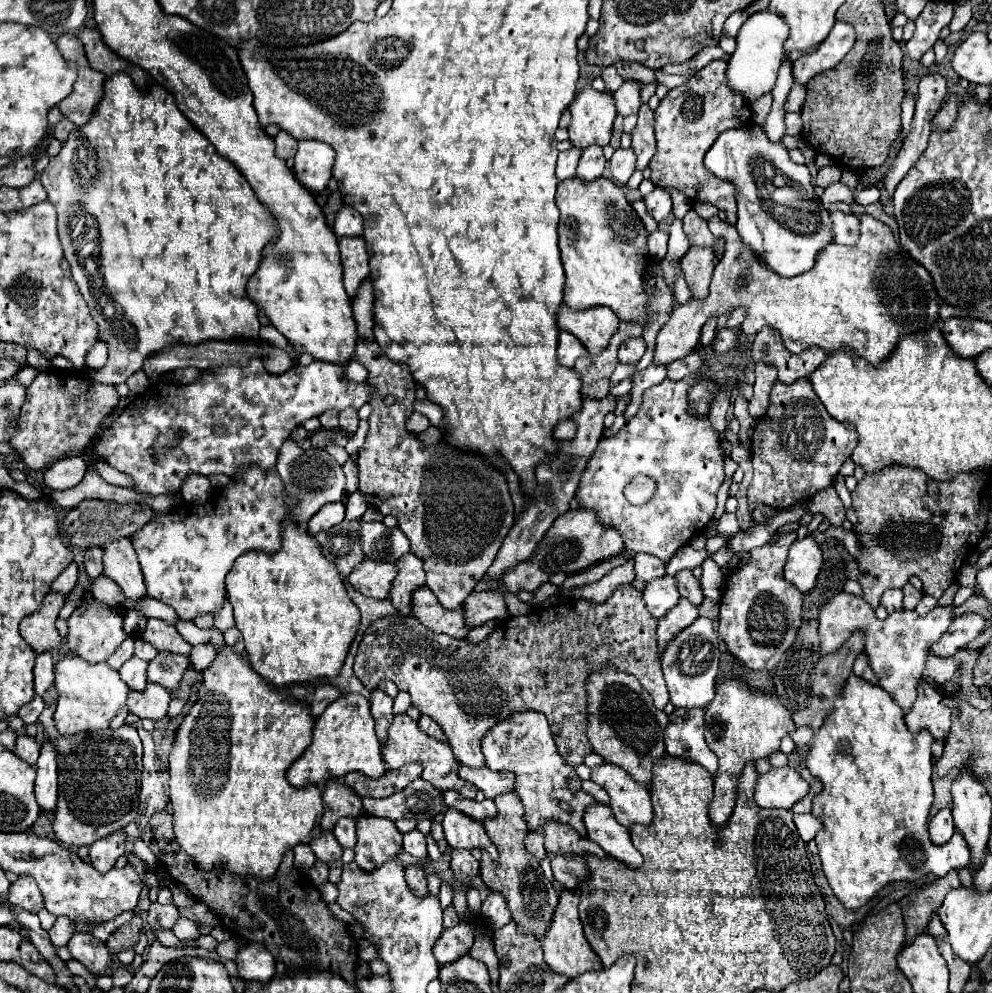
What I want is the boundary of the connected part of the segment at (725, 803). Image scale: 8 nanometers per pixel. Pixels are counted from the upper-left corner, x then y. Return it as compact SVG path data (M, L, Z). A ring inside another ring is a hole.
M724 679L722 683L716 685L716 695L712 699L712 703L704 709L704 735L706 735L706 743L708 747L714 751L714 755L718 757L718 775L714 775L714 799L708 805L710 811L710 821L720 827L728 821L732 807L734 807L734 799L736 799L736 781L738 775L742 771L742 767L748 761L756 761L760 757L768 757L770 753L780 749L780 739L784 735L788 735L790 731L796 729L794 721L792 721L792 713L780 703L776 693L764 693L764 691L754 691L750 687L750 683L742 683L742 679Z

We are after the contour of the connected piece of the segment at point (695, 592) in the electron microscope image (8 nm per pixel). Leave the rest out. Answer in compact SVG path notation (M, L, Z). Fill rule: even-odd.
M684 569L680 573L676 573L676 583L678 583L678 591L682 597L686 597L688 601L692 601L694 605L700 605L702 603L702 589L700 589L700 583L694 579L692 571L690 569Z

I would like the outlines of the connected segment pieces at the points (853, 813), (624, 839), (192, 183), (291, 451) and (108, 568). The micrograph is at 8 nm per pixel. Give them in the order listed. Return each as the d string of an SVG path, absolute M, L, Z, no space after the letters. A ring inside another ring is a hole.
M850 673L850 679L846 679L846 687L842 689L842 695L838 695L838 699L834 701L834 709L832 713L826 717L826 723L820 727L820 731L816 731L808 753L806 753L806 767L810 769L810 773L814 777L818 777L824 785L822 793L814 797L814 805L812 805L812 815L818 817L824 825L822 831L816 833L816 843L818 843L818 855L822 861L822 871L834 891L834 895L848 907L848 909L858 909L862 907L870 897L874 897L886 883L892 881L914 881L922 875L934 873L936 877L944 877L950 869L962 869L968 867L970 863L970 851L967 843L960 832L956 831L948 843L942 846L934 845L928 837L928 811L932 805L932 781L930 777L933 774L933 754L930 751L930 743L932 743L932 735L928 731L918 731L912 733L906 723L904 723L904 711L898 707L898 703L894 703L894 697L886 691L882 691L882 687L866 683L864 679L858 679L858 675Z
M604 803L588 805L586 815L584 815L584 823L588 829L588 837L592 841L596 841L606 851L606 855L610 855L626 865L632 865L632 867L642 865L642 855L632 845L628 829L622 827L614 819L608 805L604 805Z
M118 73L118 75L112 75L110 79L106 79L104 95L102 95L100 103L96 105L94 115L90 117L88 123L84 123L82 127L76 127L68 135L60 153L56 157L50 157L48 167L40 175L40 181L42 181L44 189L48 191L48 201L56 207L58 235L60 235L60 243L64 249L64 257L68 259L68 263L72 267L72 277L74 277L82 297L86 299L92 317L100 325L100 339L108 343L108 351L110 351L108 361L102 369L98 369L96 373L90 375L92 381L110 383L110 385L124 383L132 373L142 369L142 363L150 353L162 351L164 347L170 347L172 343L196 345L206 339L228 341L236 335L258 337L258 329L260 329L258 309L246 297L246 281L258 269L264 245L268 241L272 241L276 235L274 219L262 207L256 193L248 185L246 177L236 169L236 165L232 165L232 161L228 161L216 153L214 145L182 115L182 111L174 103L174 95L170 95L170 91L166 91L162 85L152 83L150 87L146 87L146 91L138 91L138 87L134 87L134 81L128 75ZM90 255L96 259L98 269L90 269Z
M290 437L280 447L276 471L284 483L286 495L290 499L296 499L296 503L290 509L290 517L296 523L306 523L314 513L320 511L320 507L332 501L342 501L346 495L342 465L334 457L330 457L324 449L308 449L308 451L300 449L298 443Z
M130 537L106 543L102 551L104 551L104 575L116 581L128 599L142 599L146 595L146 587Z

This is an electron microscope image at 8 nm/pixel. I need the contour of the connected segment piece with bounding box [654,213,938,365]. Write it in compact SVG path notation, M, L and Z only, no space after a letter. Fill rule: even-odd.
M718 215L710 217L708 221L710 231L716 235L726 237L726 251L722 259L716 263L712 281L710 281L710 293L704 299L692 297L688 303L682 303L674 307L670 321L660 329L656 337L656 355L654 363L670 363L676 359L686 357L694 347L698 347L698 335L702 325L710 317L722 317L734 311L736 307L746 309L746 317L742 323L742 329L746 335L758 333L764 325L770 325L780 331L784 345L788 351L804 351L806 347L822 347L826 351L836 351L840 347L856 351L860 357L864 357L868 363L880 363L886 359L892 349L896 347L898 339L906 333L916 333L916 331L926 331L938 321L938 295L934 289L934 281L930 273L920 265L910 259L908 251L902 249L890 227L872 215L860 215L860 237L854 247L838 245L838 243L828 243L826 249L818 251L818 259L814 267L808 273L796 275L796 277L780 277L768 267L764 267L754 253L750 253L740 237L734 225L722 221ZM738 279L744 279L744 285L738 285Z

